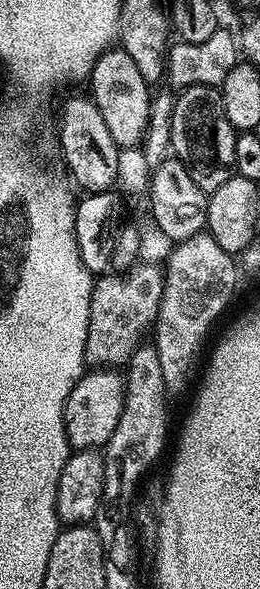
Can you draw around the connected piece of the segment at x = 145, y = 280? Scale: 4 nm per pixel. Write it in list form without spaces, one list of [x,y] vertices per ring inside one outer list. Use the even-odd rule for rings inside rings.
[[[138,261],[128,270],[120,272],[106,272],[94,281],[91,292],[91,308],[89,309],[89,323],[87,324],[87,348],[85,360],[93,368],[115,368],[128,363],[137,347],[142,345],[141,334],[148,335],[151,327],[157,321],[159,304],[163,300],[163,288],[165,287],[165,271],[160,265],[153,262]]]

